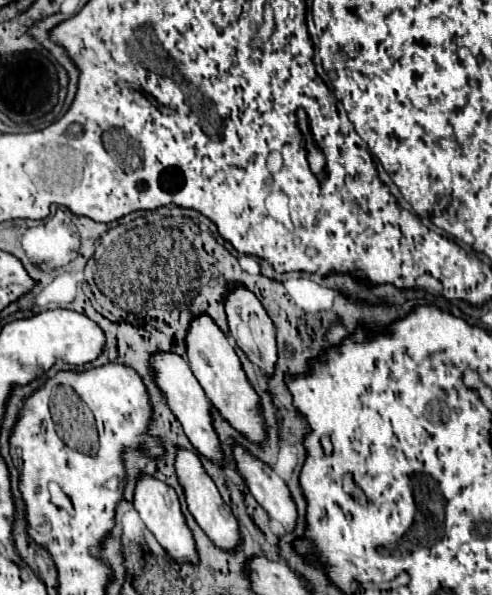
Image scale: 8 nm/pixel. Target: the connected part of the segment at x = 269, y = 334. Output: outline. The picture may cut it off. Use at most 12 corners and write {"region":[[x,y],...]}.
{"region":[[235,287],[229,333],[267,377],[277,365],[275,325],[261,301]]}

